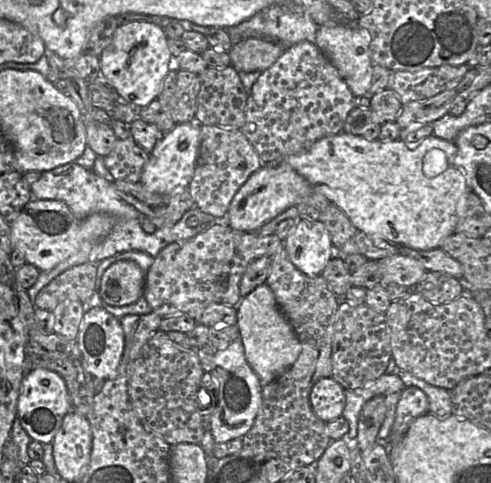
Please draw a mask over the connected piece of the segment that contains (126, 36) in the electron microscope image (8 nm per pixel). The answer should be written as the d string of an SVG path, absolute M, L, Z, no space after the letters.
M135 21L120 25L111 44L100 55L101 75L116 88L119 95L138 109L156 100L168 72L175 68L162 27L148 21Z

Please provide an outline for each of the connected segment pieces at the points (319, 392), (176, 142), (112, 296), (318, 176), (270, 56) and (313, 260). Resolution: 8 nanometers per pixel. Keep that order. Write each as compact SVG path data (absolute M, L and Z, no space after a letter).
M332 377L319 379L311 389L309 400L316 416L325 423L339 418L346 403L344 388Z
M196 121L179 123L154 147L145 164L140 183L150 192L168 195L188 187L196 166L201 142L200 124Z
M131 260L113 263L103 274L99 296L105 305L122 307L144 296L145 272Z
M341 131L317 140L303 153L286 157L285 162L339 207L358 231L384 238L399 247L432 250L455 233L457 203L470 191L463 170L456 165L457 154L453 141L433 134L419 143L405 143L401 139L383 142L377 138L371 141Z
M247 38L232 45L228 54L237 72L262 72L274 64L284 50L278 40Z
M298 219L284 247L294 266L309 277L319 276L334 256L330 234L320 219Z

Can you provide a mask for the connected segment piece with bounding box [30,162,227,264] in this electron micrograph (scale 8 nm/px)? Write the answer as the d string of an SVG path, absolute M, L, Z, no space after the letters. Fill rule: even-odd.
M75 162L42 172L40 179L30 187L30 191L33 198L64 202L79 219L83 219L94 213L106 213L113 217L114 224L110 233L93 247L89 255L89 262L87 263L98 264L115 254L127 251L141 251L155 258L163 248L173 242L182 242L191 239L207 230L213 224L227 224L226 216L216 218L194 206L173 226L158 228L153 234L147 234L142 228L144 215L119 196L113 180L104 179L94 173L94 171L88 170ZM191 216L197 217L200 225L195 228L188 227L186 221Z

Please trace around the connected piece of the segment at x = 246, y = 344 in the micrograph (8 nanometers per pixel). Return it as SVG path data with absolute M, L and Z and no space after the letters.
M266 283L257 286L240 300L236 326L243 343L245 358L259 377L261 388L289 369L301 352L301 344L295 331Z

